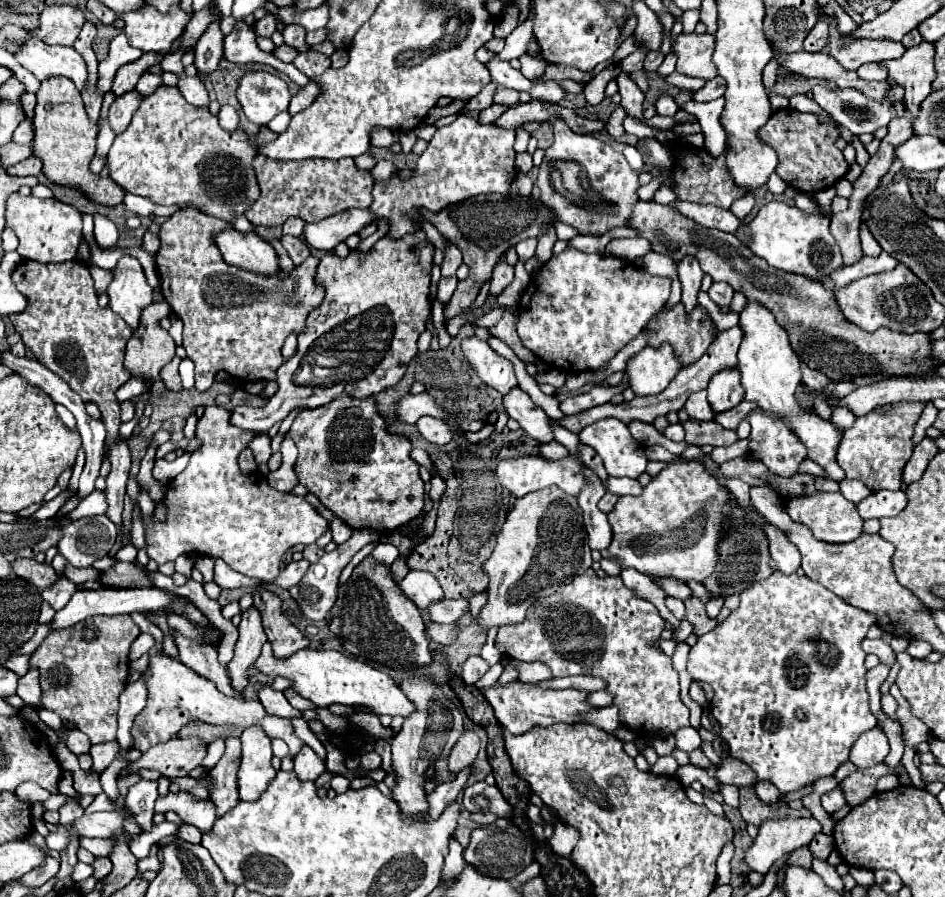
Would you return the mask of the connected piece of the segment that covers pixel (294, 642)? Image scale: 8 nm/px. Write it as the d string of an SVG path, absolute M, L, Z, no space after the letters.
M266 590L256 592L254 606L262 614L262 626L276 658L290 658L290 654L308 646L306 636L284 616L282 600L276 594Z

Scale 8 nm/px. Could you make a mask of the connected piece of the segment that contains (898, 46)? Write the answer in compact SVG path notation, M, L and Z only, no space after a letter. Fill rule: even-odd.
M822 12L820 20L830 24L830 38L826 46L828 54L836 58L846 70L858 70L862 64L898 58L906 52L902 42L890 42L890 40L852 40L850 46L840 46L844 36L836 30L836 22L832 18L826 18Z

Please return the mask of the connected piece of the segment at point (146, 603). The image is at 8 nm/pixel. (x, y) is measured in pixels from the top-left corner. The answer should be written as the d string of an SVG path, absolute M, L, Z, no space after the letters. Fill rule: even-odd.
M136 588L136 590L76 590L70 602L54 614L54 620L50 622L50 632L58 632L62 628L70 628L76 622L82 622L88 616L96 614L132 614L132 612L150 612L158 608L170 608L172 594L168 590L160 588Z

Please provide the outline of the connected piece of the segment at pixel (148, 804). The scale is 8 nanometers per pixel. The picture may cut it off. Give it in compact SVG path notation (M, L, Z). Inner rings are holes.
M140 780L128 790L126 808L134 812L138 826L144 832L152 830L152 816L154 816L154 802L158 798L158 782L154 780Z

